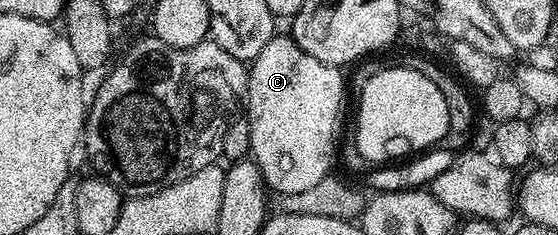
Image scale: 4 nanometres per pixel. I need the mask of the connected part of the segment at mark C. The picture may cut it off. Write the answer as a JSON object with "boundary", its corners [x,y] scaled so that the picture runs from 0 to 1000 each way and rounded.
{"boundary":[[[495,149],[473,196],[473,217],[466,217],[466,234],[459,234],[455,260],[446,264],[444,323],[441,332],[441,404],[437,417],[437,494],[441,519],[448,532],[452,557],[452,609],[448,613],[448,668],[462,698],[470,732],[470,762],[477,779],[478,809],[491,804],[504,830],[518,830],[523,821],[543,821],[552,813],[552,796],[566,796],[566,779],[573,779],[573,762],[581,762],[593,732],[591,698],[602,685],[602,600],[599,617],[599,562],[606,549],[606,477],[613,464],[613,311],[615,298],[602,277],[590,277],[573,251],[566,251],[559,234],[552,234],[552,217],[545,217],[530,179],[525,153]]]}

